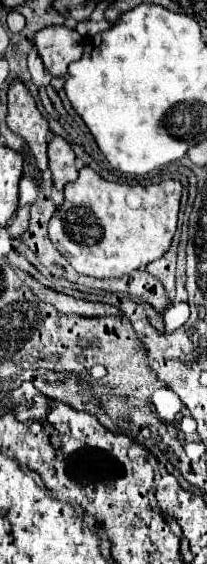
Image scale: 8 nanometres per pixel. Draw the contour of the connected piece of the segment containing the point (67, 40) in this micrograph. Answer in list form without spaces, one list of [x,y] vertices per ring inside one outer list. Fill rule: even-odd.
[[[64,25],[38,31],[34,37],[34,47],[52,77],[64,77],[66,67],[82,57],[82,37]]]

